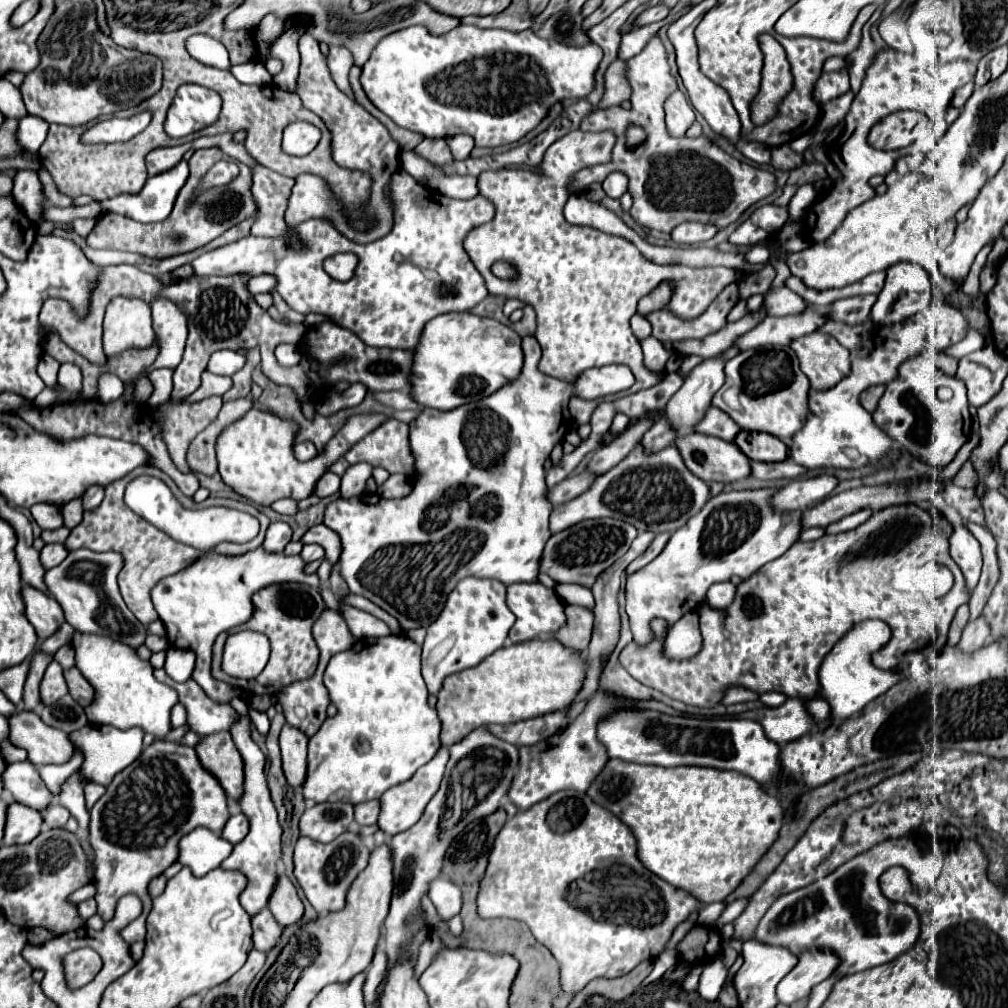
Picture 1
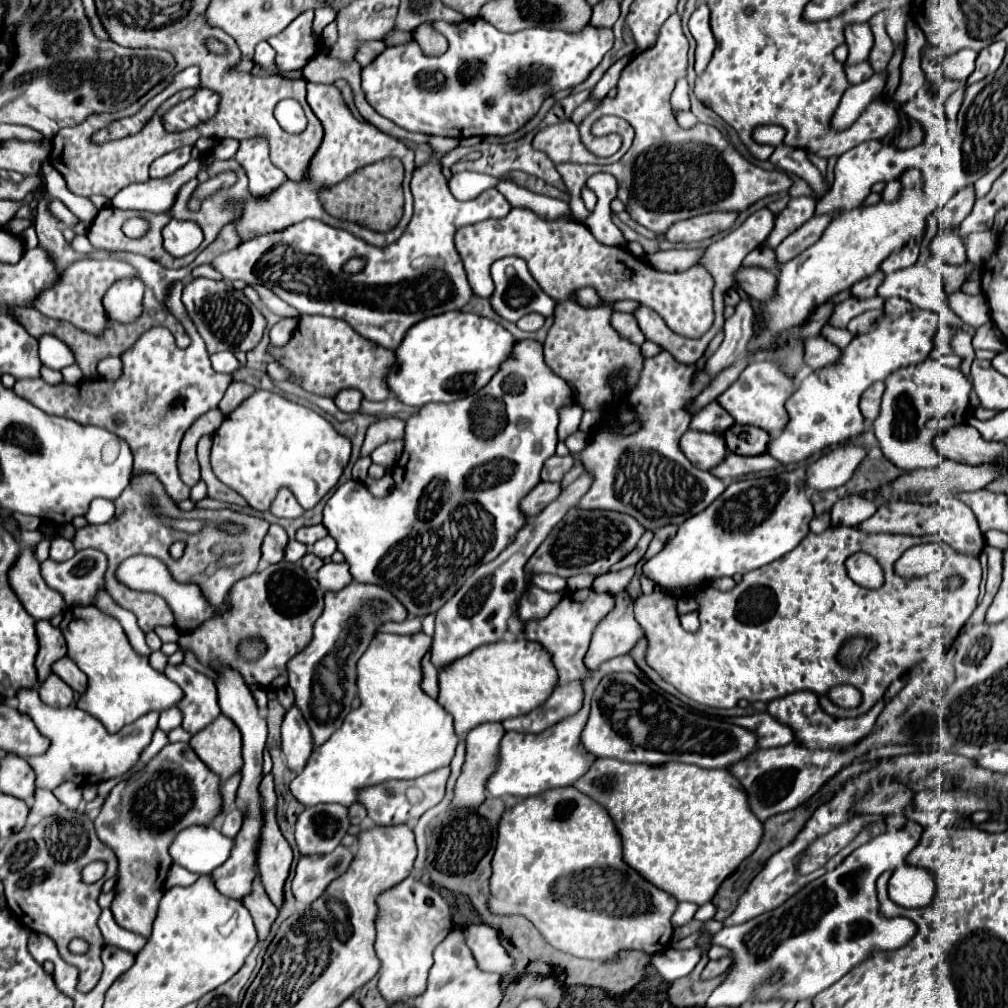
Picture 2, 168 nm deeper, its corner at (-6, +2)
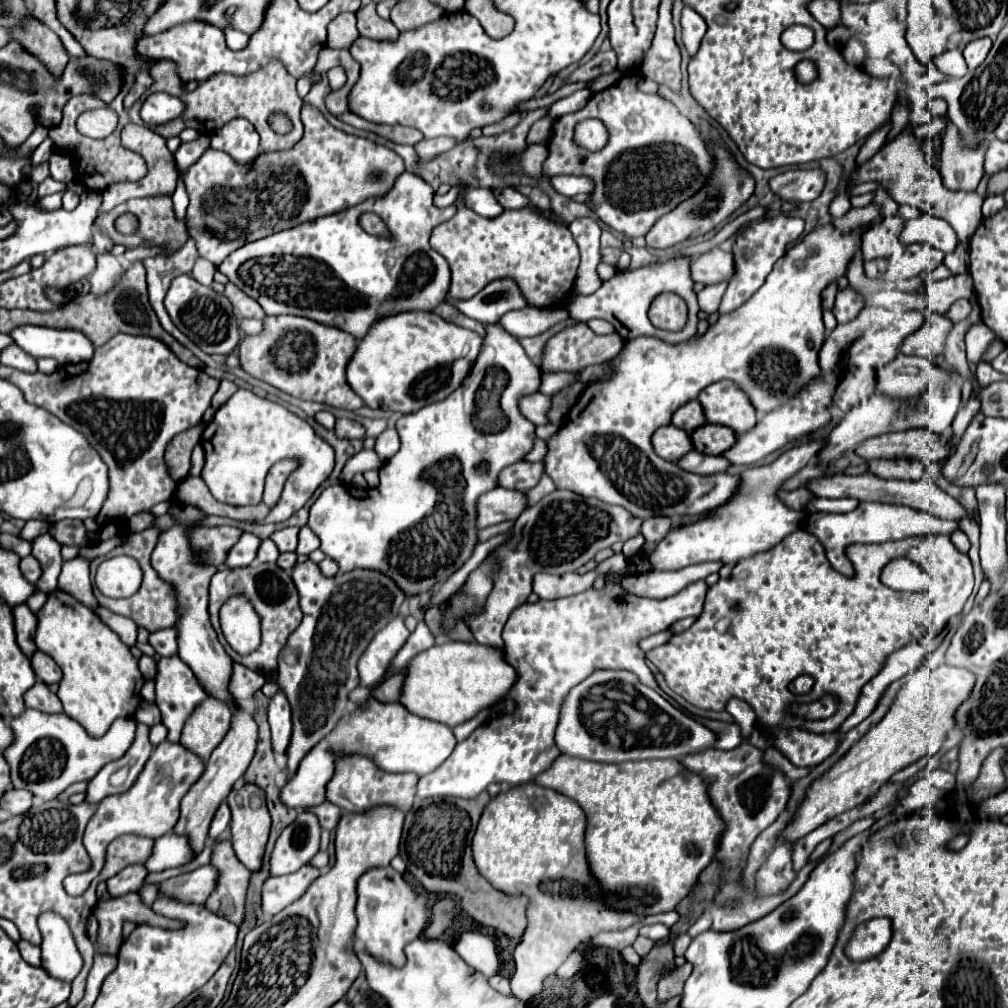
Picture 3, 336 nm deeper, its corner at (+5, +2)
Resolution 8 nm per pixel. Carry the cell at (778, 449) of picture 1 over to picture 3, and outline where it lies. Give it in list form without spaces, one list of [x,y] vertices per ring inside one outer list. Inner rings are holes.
[[[705,424],[697,428],[691,438],[693,438],[695,450],[703,454],[715,454],[715,456],[725,454],[737,442],[737,436],[733,434],[733,430],[717,424]]]

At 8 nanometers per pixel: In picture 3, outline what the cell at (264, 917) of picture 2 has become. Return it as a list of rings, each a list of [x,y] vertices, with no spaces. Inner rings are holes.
[[[219,838],[215,842],[211,864],[219,868],[221,880],[215,892],[205,902],[205,906],[239,926],[245,920],[245,902],[247,902],[251,872],[233,854],[229,838]]]

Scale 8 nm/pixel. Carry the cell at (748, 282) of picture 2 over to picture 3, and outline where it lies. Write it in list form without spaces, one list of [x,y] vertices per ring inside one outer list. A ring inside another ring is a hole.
[[[713,248],[713,250],[697,256],[691,266],[693,280],[703,282],[703,284],[729,282],[729,276],[733,276],[733,270],[735,270],[733,254],[723,252],[721,248]]]

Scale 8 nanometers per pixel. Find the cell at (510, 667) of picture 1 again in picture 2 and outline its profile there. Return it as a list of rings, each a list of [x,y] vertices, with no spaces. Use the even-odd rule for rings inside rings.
[[[518,638],[514,642],[490,642],[480,646],[478,650],[472,650],[464,658],[458,658],[456,662],[444,666],[438,674],[438,698],[436,702],[454,718],[454,728],[460,736],[470,732],[472,728],[484,724],[484,722],[504,722],[506,718],[514,718],[520,714],[526,714],[528,710],[534,710],[552,690],[556,688],[556,668],[552,660],[548,658],[546,650],[536,644],[528,642],[524,638]]]

